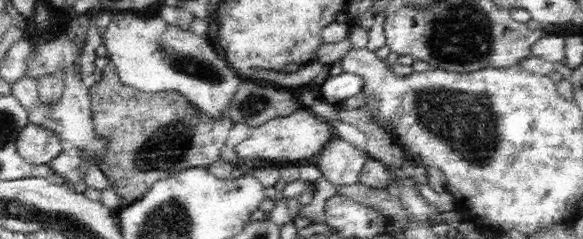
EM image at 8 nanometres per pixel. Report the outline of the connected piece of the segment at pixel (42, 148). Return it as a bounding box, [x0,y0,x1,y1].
[16,123,62,166]

